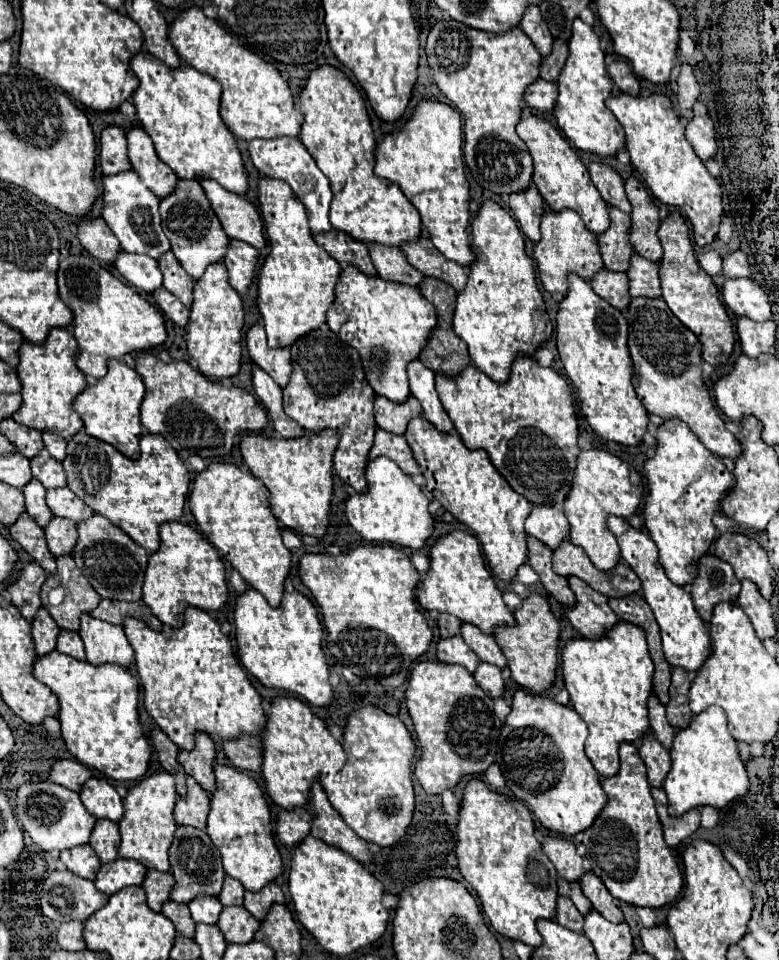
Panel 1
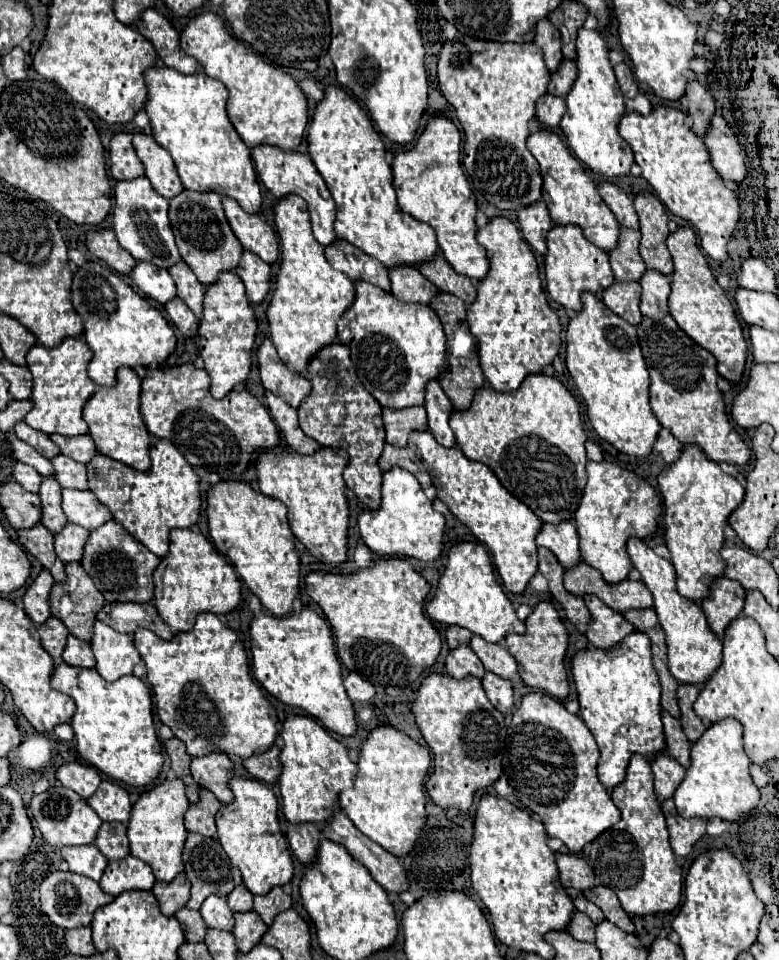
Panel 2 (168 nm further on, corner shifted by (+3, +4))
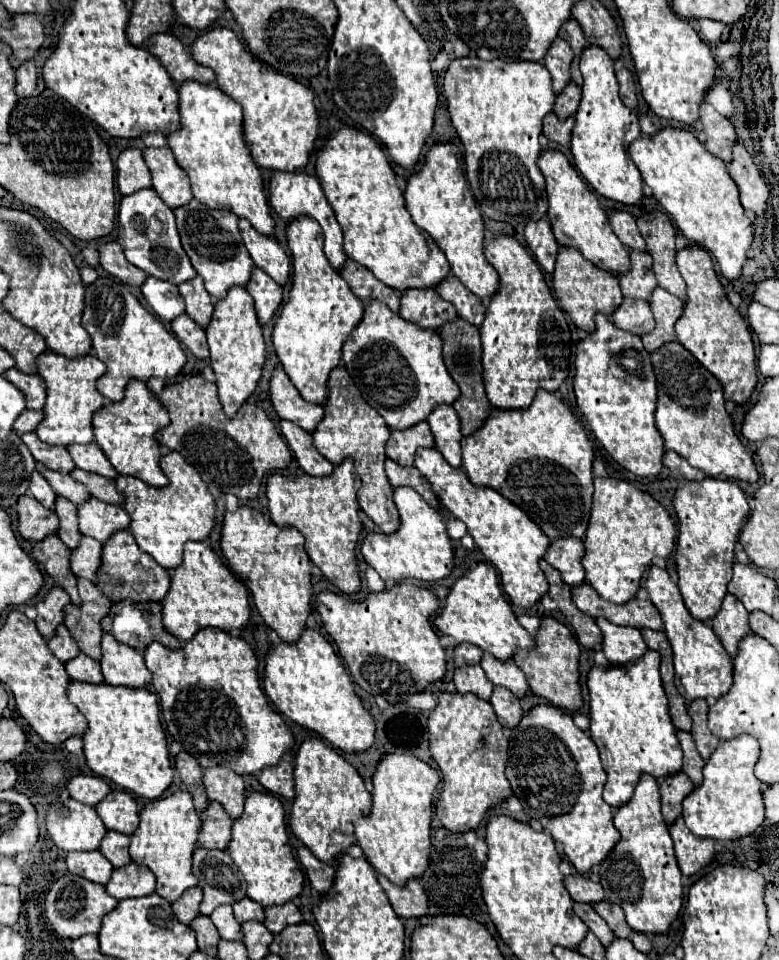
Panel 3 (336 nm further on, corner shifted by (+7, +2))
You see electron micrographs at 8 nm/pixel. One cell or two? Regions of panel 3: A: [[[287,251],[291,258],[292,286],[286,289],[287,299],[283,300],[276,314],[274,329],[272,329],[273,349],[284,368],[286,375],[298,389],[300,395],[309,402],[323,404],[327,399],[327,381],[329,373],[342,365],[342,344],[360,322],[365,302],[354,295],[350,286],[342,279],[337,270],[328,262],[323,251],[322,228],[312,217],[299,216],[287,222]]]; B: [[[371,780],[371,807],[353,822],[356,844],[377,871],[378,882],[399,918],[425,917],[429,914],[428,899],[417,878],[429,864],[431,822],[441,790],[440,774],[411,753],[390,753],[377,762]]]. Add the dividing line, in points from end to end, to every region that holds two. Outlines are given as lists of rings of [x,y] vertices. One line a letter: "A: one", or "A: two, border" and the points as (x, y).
A: one
B: two, border (377, 874), (380, 873), (396, 884), (403, 884), (410, 878), (416, 878)

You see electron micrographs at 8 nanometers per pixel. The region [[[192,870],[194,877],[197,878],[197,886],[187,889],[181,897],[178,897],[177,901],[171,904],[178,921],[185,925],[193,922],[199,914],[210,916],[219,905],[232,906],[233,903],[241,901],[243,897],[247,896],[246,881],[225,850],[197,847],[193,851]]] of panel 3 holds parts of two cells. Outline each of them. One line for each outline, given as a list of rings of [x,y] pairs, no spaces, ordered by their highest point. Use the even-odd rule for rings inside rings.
[[[197,847],[192,870],[202,891],[200,915],[210,916],[219,905],[231,905],[247,896],[247,884],[240,869],[225,850]]]
[[[193,887],[187,889],[187,891],[178,897],[177,901],[172,902],[171,908],[175,913],[178,921],[189,925],[189,922],[193,922],[196,916],[199,915],[199,904],[202,901],[202,891],[200,887]]]

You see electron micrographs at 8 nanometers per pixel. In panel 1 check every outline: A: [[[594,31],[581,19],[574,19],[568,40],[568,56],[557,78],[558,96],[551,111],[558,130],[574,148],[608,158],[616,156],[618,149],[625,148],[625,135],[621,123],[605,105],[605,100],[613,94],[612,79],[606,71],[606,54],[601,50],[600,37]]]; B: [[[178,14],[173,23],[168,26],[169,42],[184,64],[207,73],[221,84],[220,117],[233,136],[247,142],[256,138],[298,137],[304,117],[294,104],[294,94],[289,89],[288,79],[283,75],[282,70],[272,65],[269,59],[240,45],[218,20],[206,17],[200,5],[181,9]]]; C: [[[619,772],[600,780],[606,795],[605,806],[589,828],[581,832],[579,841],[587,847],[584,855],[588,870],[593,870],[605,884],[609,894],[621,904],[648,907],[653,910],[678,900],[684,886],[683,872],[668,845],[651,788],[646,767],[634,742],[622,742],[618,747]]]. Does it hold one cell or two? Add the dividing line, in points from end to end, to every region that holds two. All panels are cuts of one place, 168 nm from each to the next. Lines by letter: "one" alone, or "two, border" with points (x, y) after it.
A: one
B: one
C: one

